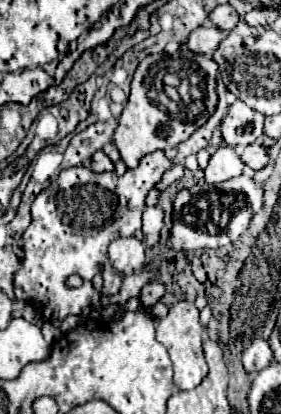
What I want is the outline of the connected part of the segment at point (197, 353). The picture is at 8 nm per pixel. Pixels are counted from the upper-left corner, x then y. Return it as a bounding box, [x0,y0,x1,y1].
[156,302,208,390]

